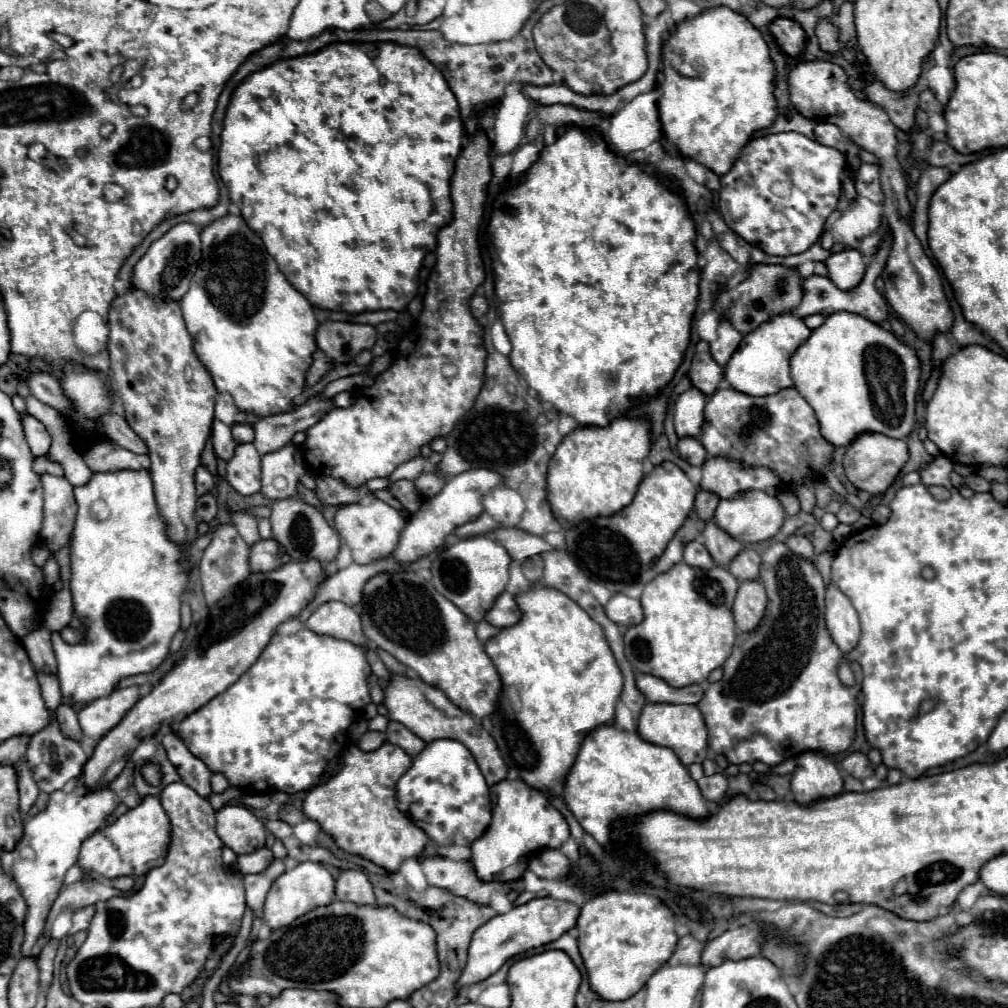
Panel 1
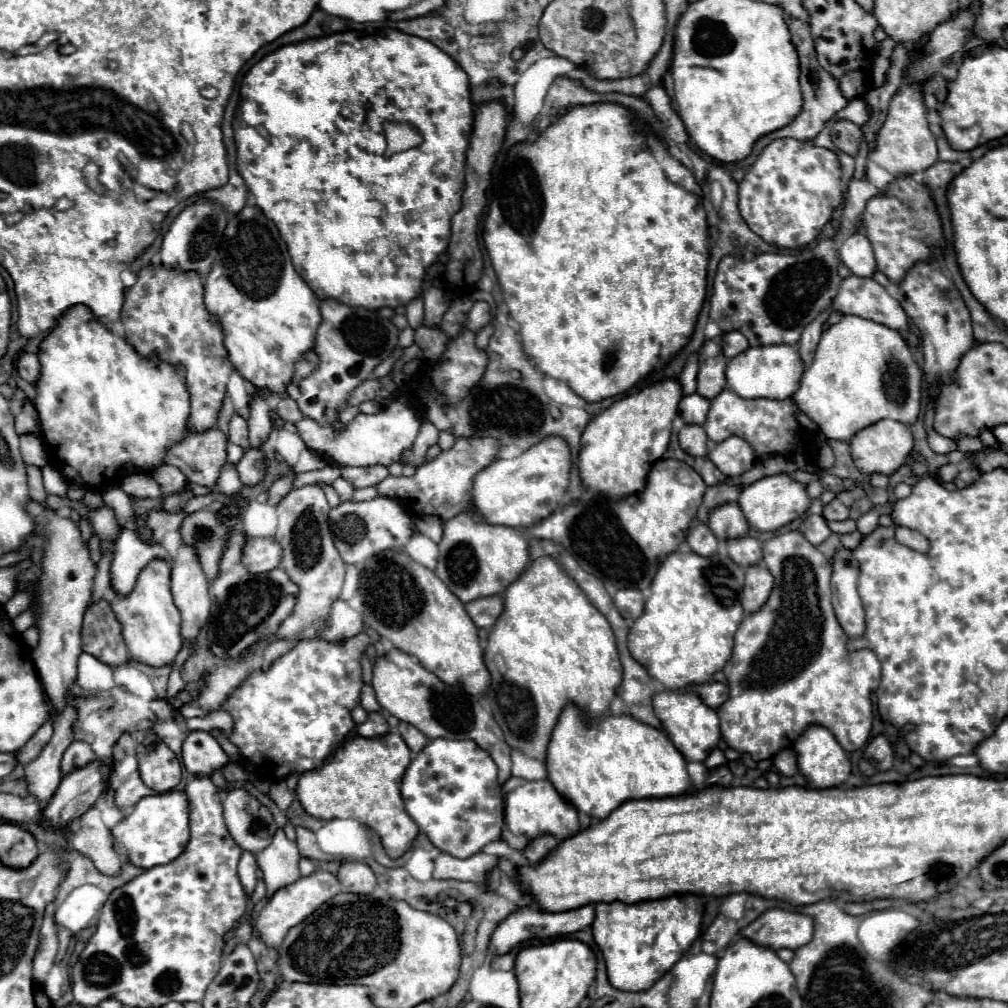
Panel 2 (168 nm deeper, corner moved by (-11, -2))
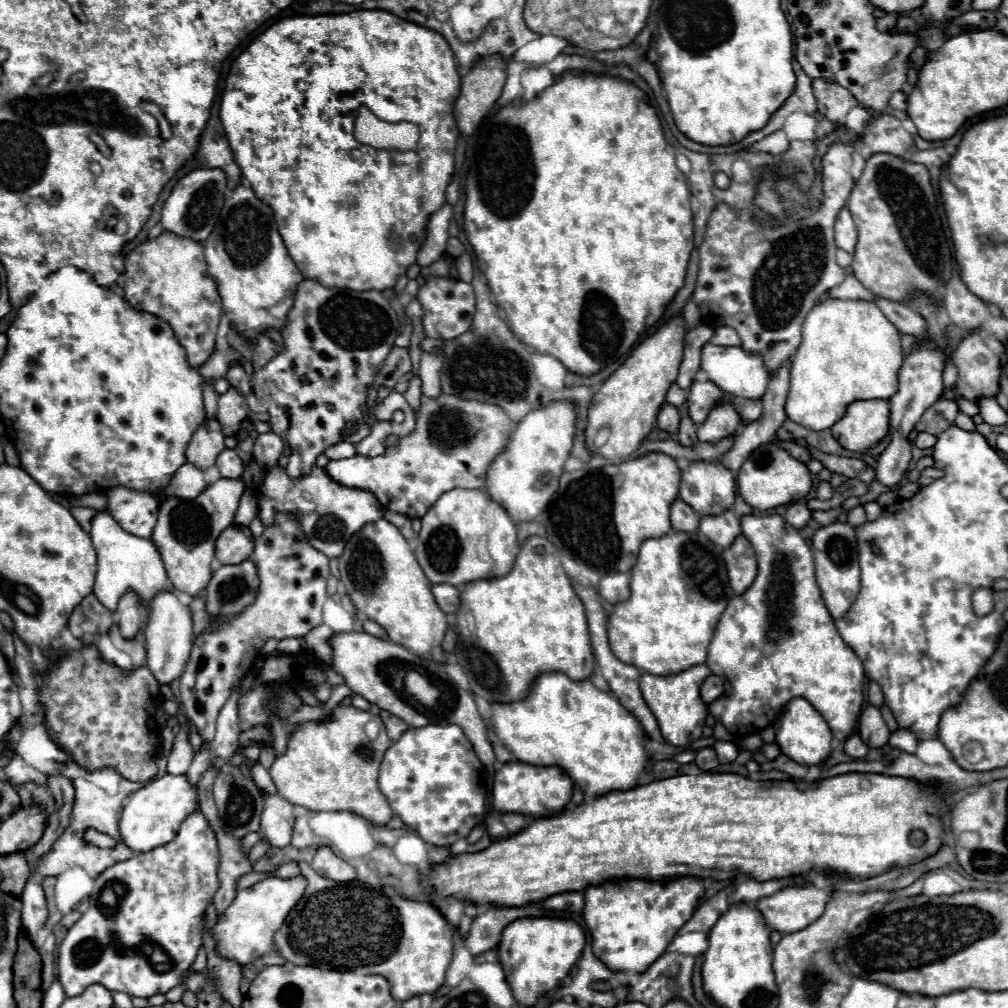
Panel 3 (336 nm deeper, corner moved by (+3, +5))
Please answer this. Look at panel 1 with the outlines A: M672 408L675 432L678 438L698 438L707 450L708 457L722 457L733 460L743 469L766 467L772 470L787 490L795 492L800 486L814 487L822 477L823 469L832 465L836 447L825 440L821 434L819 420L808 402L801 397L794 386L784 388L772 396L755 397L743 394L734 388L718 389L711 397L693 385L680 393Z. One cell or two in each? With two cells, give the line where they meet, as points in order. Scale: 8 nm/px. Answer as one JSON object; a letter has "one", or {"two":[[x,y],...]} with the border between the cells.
{"A":{"two":[[708,397],[704,404],[702,431],[699,437]]}}

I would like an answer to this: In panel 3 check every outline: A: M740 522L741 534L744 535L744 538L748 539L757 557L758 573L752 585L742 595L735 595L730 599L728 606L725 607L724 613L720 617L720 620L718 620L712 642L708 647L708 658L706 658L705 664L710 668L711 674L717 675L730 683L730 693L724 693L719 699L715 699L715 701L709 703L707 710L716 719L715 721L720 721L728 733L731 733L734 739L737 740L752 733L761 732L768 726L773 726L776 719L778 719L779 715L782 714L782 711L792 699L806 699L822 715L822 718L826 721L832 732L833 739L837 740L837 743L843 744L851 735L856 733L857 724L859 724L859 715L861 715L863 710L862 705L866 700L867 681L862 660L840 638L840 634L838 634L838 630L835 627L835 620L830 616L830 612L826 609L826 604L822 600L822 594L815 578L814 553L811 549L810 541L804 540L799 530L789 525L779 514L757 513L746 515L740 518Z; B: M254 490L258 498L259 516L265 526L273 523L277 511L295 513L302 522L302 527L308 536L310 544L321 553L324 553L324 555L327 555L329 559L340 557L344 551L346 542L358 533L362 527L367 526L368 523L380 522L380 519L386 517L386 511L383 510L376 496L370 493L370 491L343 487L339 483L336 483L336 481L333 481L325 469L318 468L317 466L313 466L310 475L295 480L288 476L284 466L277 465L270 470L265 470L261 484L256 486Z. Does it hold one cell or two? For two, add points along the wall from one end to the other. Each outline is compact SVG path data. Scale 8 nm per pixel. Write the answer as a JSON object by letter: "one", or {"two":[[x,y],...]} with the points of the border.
{"A":"one","B":"one"}

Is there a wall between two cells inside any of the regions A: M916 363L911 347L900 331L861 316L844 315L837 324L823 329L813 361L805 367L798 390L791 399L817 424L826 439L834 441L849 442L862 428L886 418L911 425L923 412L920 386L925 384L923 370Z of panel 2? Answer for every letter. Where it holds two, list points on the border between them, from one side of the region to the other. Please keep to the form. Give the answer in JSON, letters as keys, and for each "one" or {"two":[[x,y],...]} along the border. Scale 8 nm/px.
{"A":"one"}

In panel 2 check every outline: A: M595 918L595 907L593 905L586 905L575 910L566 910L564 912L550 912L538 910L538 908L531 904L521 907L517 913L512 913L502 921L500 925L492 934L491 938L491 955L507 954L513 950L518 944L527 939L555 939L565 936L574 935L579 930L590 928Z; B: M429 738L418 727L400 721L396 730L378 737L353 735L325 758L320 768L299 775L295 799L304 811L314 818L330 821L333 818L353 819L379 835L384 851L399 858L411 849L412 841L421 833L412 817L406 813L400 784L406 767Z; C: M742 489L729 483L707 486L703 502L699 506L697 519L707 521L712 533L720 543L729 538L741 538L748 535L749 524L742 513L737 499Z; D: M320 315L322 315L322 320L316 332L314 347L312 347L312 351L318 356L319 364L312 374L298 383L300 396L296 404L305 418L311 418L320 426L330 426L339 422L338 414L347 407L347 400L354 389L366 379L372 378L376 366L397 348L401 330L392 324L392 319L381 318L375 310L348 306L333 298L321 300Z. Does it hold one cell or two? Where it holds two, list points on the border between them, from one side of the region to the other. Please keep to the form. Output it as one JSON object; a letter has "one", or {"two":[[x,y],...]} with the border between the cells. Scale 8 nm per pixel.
{"A":"one","B":{"two":[[396,730],[396,733],[414,755]]},"C":{"two":[[736,501],[726,501],[716,505],[707,514],[707,520]]},"D":"one"}

